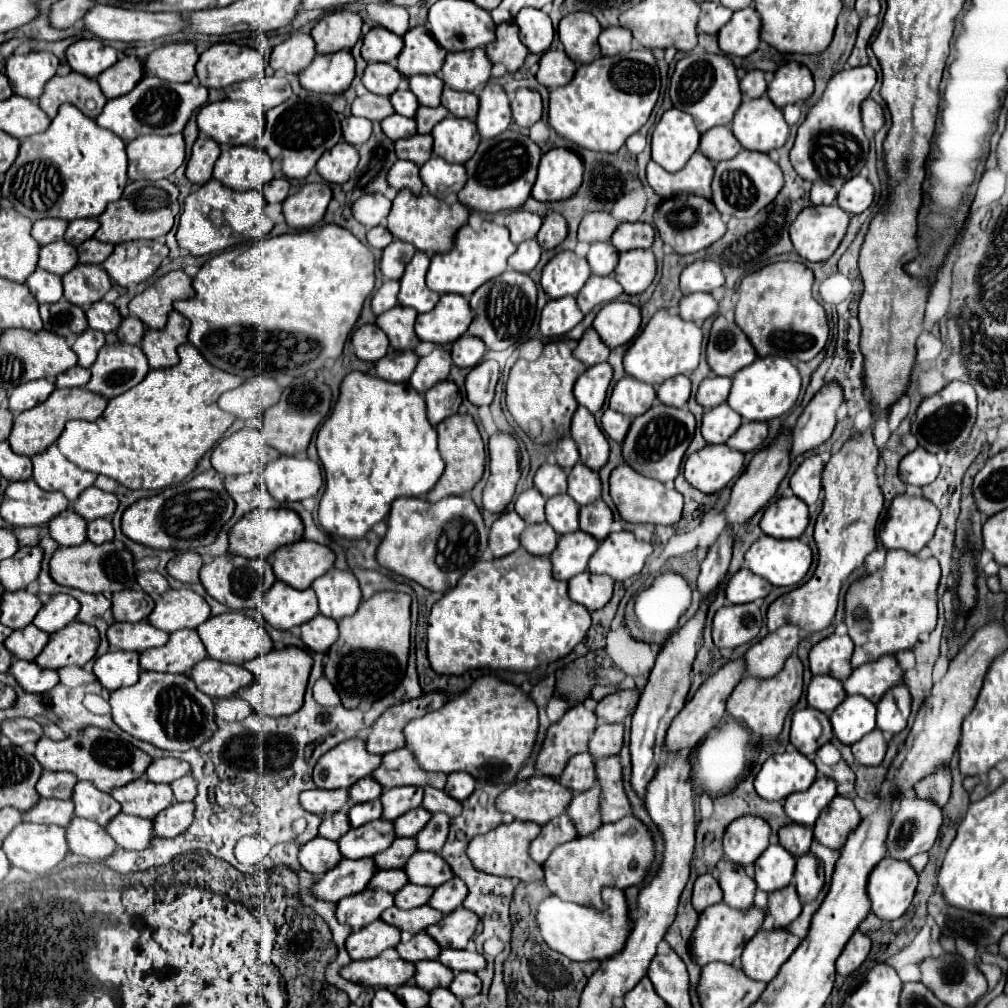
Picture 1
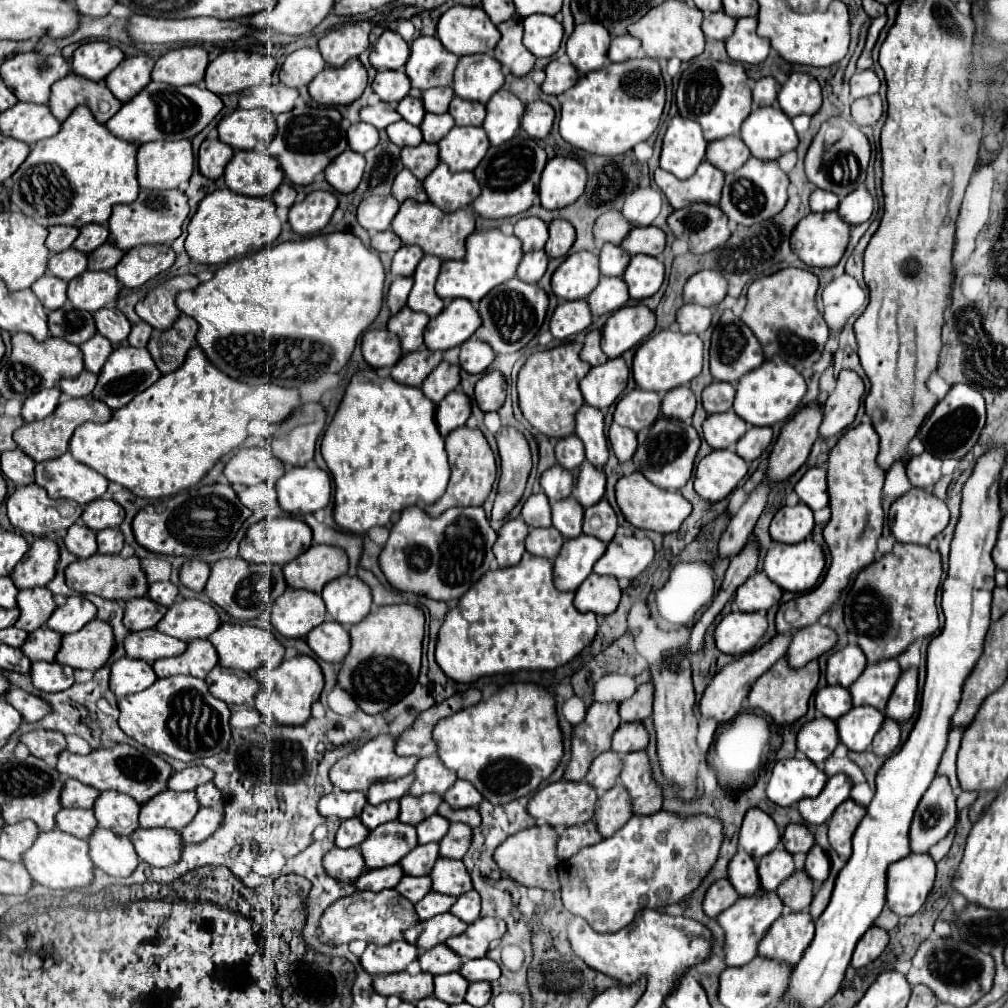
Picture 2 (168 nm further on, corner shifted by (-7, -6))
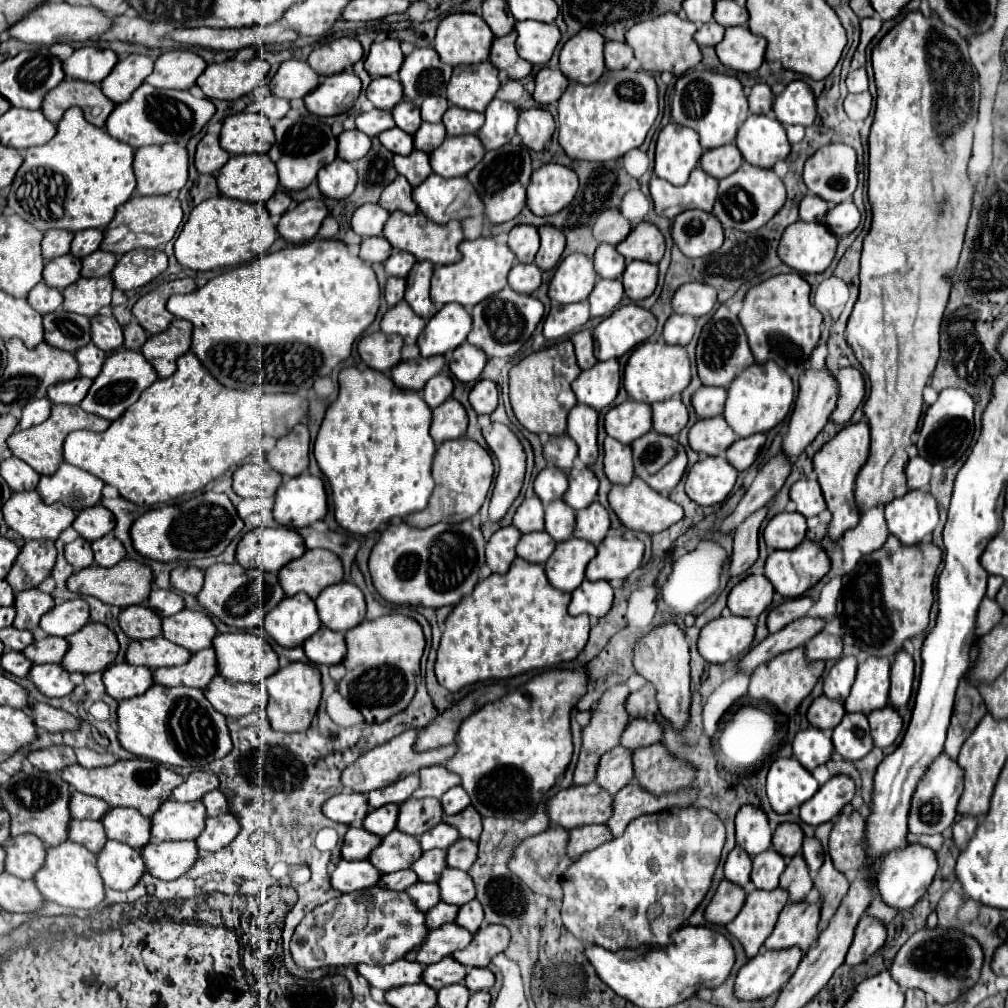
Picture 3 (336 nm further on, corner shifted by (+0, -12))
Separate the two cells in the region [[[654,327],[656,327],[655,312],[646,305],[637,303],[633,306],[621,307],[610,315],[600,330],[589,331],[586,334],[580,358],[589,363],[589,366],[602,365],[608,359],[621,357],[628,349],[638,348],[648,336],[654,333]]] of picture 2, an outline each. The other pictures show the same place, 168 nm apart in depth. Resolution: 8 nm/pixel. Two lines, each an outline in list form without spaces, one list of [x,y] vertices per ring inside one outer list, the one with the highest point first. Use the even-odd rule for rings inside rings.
[[[637,303],[613,312],[600,329],[600,347],[608,359],[621,357],[628,349],[636,349],[656,327],[655,312]]]
[[[593,330],[589,331],[583,340],[580,358],[589,363],[589,366],[602,365],[608,361],[600,347],[601,336],[600,330]]]

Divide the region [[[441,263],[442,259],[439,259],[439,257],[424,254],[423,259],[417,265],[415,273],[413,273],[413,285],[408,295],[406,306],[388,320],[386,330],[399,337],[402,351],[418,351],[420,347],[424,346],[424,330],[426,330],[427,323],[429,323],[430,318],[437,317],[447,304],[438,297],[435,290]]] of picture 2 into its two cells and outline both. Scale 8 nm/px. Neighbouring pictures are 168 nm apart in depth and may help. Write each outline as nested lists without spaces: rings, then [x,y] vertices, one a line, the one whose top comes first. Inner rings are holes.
[[[424,254],[412,276],[413,285],[406,306],[412,311],[427,314],[429,318],[437,317],[447,304],[435,290],[441,263],[439,257]]]
[[[409,306],[403,307],[388,320],[386,330],[399,337],[402,351],[418,351],[424,346],[424,330],[430,318],[423,312],[412,311]]]

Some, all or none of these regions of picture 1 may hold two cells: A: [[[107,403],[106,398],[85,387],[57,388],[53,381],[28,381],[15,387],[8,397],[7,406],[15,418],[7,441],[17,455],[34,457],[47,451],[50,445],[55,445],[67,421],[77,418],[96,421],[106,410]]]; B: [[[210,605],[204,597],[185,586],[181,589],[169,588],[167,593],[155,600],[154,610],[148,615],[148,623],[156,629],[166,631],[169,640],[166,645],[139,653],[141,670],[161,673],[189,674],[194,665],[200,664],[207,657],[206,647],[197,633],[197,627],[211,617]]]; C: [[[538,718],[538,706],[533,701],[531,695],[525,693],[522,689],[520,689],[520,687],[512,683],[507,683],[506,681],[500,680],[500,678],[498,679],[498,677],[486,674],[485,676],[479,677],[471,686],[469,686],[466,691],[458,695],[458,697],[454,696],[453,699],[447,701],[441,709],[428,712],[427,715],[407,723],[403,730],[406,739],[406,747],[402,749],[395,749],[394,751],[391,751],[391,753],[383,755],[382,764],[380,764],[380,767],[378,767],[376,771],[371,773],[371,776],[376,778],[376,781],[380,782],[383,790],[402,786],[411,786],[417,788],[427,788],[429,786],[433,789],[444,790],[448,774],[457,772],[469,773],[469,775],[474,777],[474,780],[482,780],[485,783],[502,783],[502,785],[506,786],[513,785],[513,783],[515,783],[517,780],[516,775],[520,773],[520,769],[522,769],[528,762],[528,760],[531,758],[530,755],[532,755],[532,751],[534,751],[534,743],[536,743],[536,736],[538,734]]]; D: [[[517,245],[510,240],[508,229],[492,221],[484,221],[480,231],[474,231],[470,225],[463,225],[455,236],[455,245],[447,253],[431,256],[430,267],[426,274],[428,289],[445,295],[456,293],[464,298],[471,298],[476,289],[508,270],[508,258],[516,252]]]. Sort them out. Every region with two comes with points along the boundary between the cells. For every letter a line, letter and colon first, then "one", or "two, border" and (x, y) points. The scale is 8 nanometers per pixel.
A: two, border (57, 388), (42, 403), (15, 415)
B: two, border (196, 629), (179, 628), (169, 634)
C: two, border (406, 745), (423, 768), (431, 771), (441, 771), (447, 775)
D: one

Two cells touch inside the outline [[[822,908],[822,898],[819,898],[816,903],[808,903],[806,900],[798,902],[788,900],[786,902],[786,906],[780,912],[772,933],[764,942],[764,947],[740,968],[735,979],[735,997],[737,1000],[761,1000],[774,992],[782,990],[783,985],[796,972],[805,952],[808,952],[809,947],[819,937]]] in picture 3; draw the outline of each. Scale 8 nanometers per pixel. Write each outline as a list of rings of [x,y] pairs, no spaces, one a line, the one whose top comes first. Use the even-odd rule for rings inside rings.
[[[822,898],[816,903],[788,900],[772,933],[764,942],[764,948],[779,951],[797,947],[801,952],[808,952],[809,947],[819,937],[822,908]]]
[[[797,947],[780,949],[779,951],[761,948],[755,957],[749,958],[748,963],[740,968],[735,979],[735,997],[737,1000],[756,1001],[765,999],[772,993],[782,990],[783,985],[796,972],[804,954],[805,952],[801,952]]]

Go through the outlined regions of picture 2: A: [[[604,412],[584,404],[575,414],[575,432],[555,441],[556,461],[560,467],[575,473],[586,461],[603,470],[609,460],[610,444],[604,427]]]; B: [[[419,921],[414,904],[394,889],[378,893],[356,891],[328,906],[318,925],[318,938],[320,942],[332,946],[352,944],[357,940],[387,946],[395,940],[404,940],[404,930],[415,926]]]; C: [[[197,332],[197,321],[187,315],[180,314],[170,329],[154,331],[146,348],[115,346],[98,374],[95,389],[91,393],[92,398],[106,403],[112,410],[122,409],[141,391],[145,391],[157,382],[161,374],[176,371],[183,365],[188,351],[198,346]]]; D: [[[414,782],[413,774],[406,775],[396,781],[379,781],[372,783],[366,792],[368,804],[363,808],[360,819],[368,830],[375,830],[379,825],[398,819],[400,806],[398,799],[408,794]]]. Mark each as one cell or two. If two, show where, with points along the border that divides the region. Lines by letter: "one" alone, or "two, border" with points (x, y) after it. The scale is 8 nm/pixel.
A: two, border (574, 433), (583, 445), (586, 459)
B: one
C: two, border (145, 348), (150, 353), (154, 364), (161, 373)
D: two, border (397, 800), (391, 799), (378, 804), (368, 804)

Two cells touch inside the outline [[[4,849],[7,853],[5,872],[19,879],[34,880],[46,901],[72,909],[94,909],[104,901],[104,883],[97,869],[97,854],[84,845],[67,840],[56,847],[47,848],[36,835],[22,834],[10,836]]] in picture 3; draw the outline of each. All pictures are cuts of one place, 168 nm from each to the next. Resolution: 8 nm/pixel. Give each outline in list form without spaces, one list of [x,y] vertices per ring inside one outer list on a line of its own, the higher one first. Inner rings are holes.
[[[32,834],[10,836],[4,849],[7,853],[5,872],[24,880],[35,879],[47,855],[45,843]]]
[[[69,840],[56,847],[47,848],[44,865],[35,873],[33,880],[46,901],[54,901],[64,907],[94,909],[105,898],[103,879],[97,869],[97,854],[86,849],[84,845]]]

